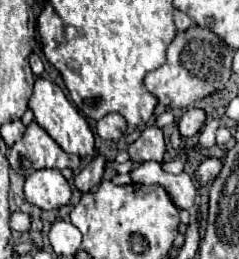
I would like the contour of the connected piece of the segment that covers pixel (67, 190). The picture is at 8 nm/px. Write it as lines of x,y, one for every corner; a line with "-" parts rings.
37,170
25,180
25,198
41,210
61,208
71,198
71,186
59,170

